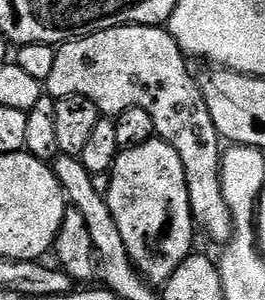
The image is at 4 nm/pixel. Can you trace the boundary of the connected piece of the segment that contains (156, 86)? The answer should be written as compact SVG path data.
M114 27L113 29L105 29L98 31L92 35L83 35L80 39L69 39L66 43L58 44L55 56L53 57L53 69L49 73L47 82L45 84L46 94L50 95L52 99L64 99L65 97L89 97L89 101L93 101L93 105L97 105L100 116L114 117L125 113L125 109L145 109L145 113L149 113L149 117L153 117L153 125L155 126L155 133L158 138L162 139L173 149L177 149L177 153L181 157L181 165L185 169L185 177L187 178L187 188L189 189L189 209L191 215L195 219L195 226L200 232L203 231L218 245L226 245L231 240L233 233L233 217L229 213L229 205L225 205L225 193L221 189L221 165L223 164L223 153L225 150L224 144L221 142L219 134L217 133L217 125L213 125L213 117L209 117L209 105L205 105L205 97L199 88L199 80L187 68L189 62L188 56L180 49L179 42L171 36L170 30L163 27Z

